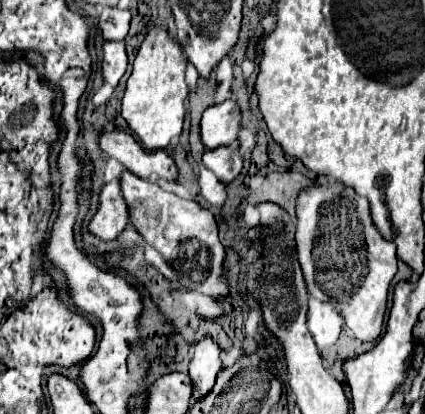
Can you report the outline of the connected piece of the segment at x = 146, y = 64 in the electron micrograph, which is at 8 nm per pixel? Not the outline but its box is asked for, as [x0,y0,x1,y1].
[120,26,188,150]

